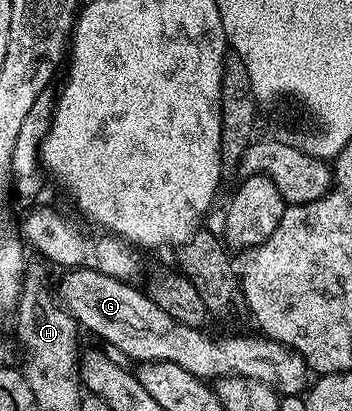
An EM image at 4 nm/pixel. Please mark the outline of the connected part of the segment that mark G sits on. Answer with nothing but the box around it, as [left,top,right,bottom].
[56,268,308,395]

